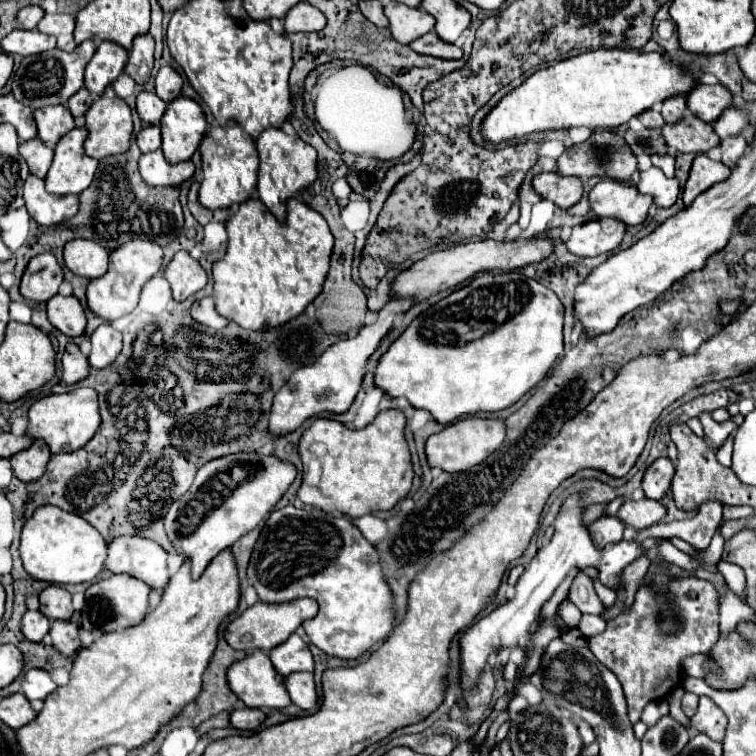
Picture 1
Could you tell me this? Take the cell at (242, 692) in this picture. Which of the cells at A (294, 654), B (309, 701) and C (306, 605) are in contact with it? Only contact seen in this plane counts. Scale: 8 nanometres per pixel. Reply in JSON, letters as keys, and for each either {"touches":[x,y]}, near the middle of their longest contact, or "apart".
{"A":{"touches":[274,667]},"B":{"touches":[286,690]},"C":{"touches":[254,648]}}

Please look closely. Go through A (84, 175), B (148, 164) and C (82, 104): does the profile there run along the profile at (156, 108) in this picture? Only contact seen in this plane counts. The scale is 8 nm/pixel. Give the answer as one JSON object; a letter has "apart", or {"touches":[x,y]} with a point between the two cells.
{"A":"apart","B":"apart","C":"apart"}

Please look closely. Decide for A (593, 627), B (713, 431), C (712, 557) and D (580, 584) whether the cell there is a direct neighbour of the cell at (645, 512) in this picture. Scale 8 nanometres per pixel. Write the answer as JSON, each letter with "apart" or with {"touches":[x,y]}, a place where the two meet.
{"A":"apart","B":"apart","C":"apart","D":"apart"}

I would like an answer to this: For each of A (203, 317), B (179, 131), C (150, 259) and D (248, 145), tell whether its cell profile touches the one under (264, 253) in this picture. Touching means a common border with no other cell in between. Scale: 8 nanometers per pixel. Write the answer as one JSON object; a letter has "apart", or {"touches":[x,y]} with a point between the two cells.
{"A":{"touches":[218,311]},"B":"apart","C":"apart","D":{"touches":[243,203]}}

